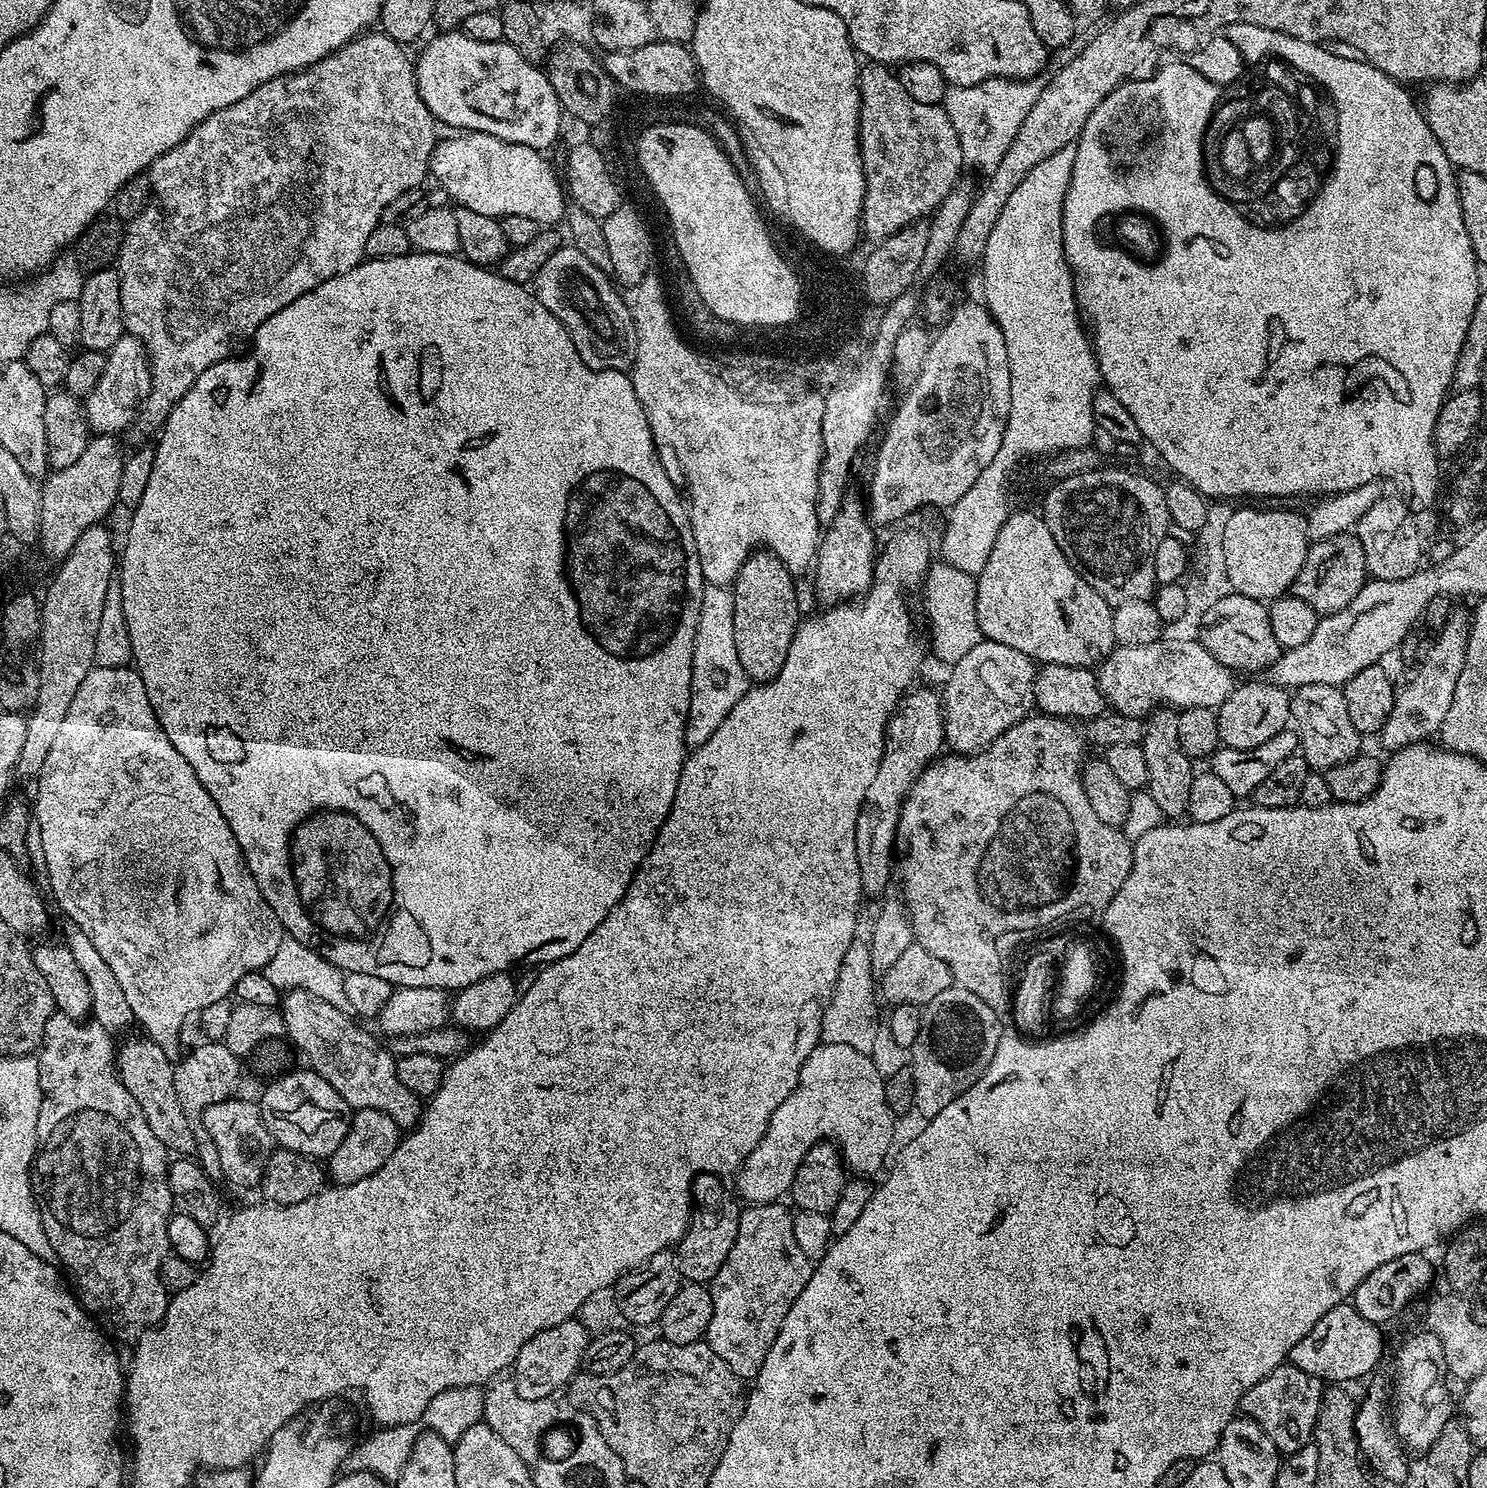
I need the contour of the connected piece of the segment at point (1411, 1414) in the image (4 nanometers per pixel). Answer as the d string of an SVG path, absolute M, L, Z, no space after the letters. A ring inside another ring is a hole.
M1421 1330L1412 1336L1396 1354L1396 1392L1394 1388L1394 1427L1396 1436L1409 1453L1427 1454L1442 1426L1454 1416L1454 1396L1448 1393L1450 1377L1442 1342L1435 1334Z

